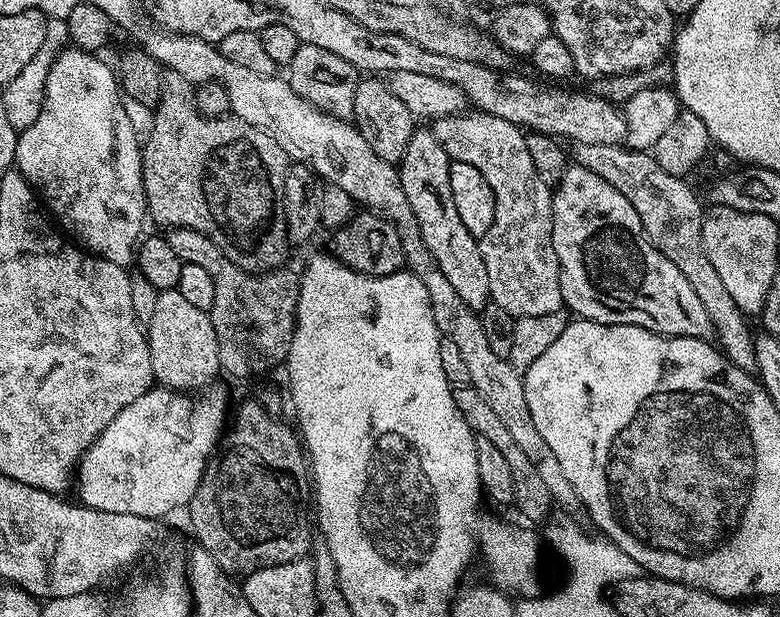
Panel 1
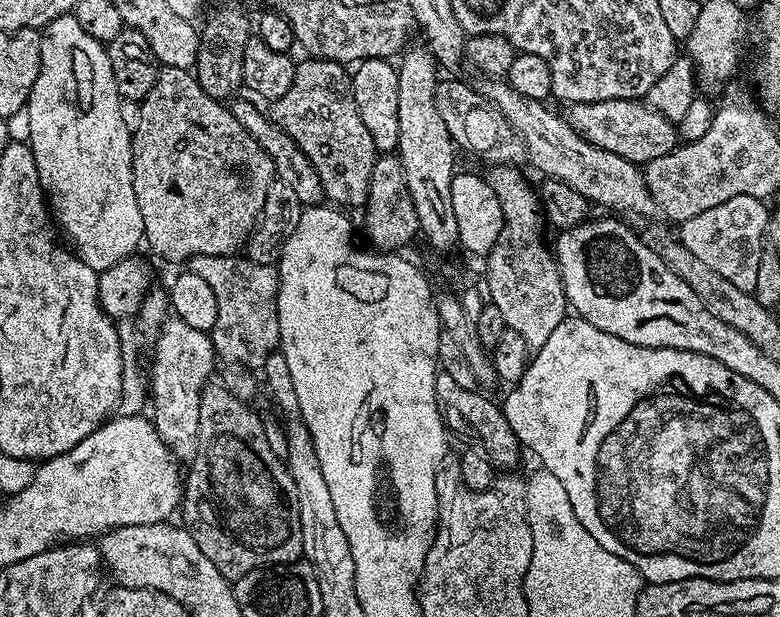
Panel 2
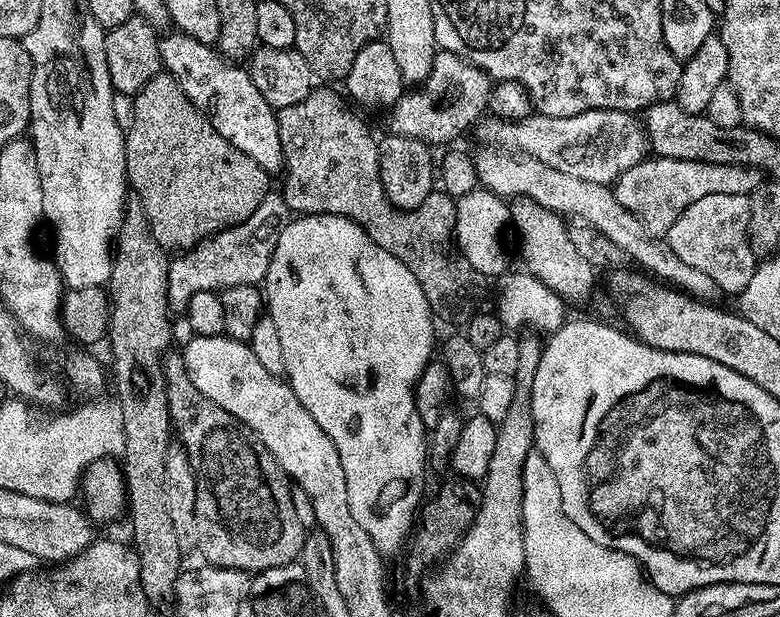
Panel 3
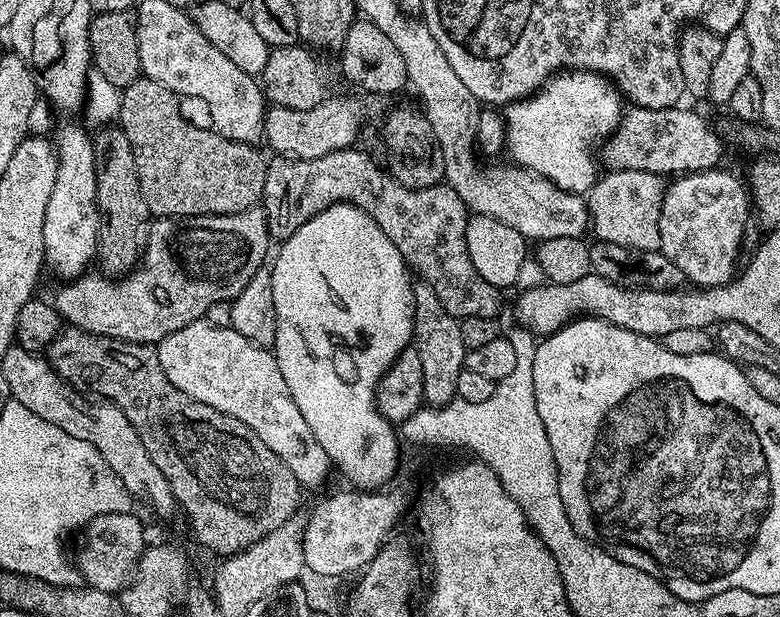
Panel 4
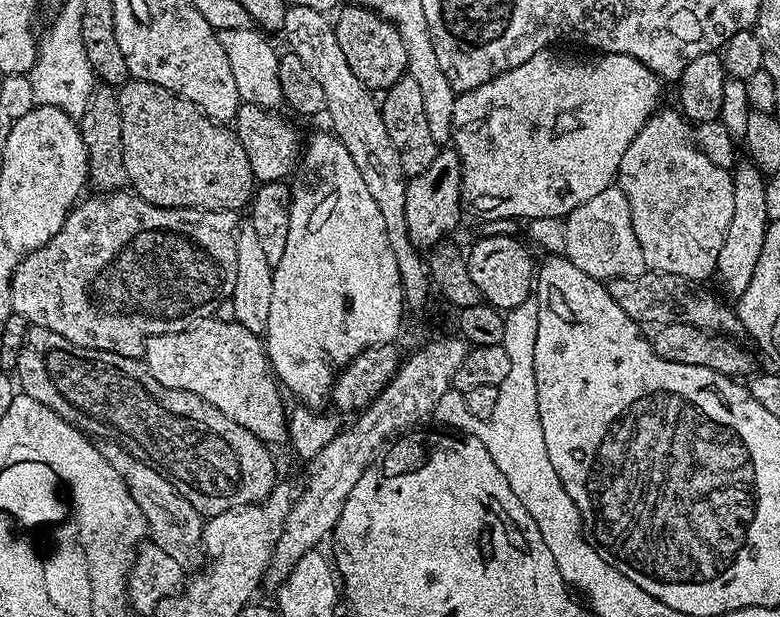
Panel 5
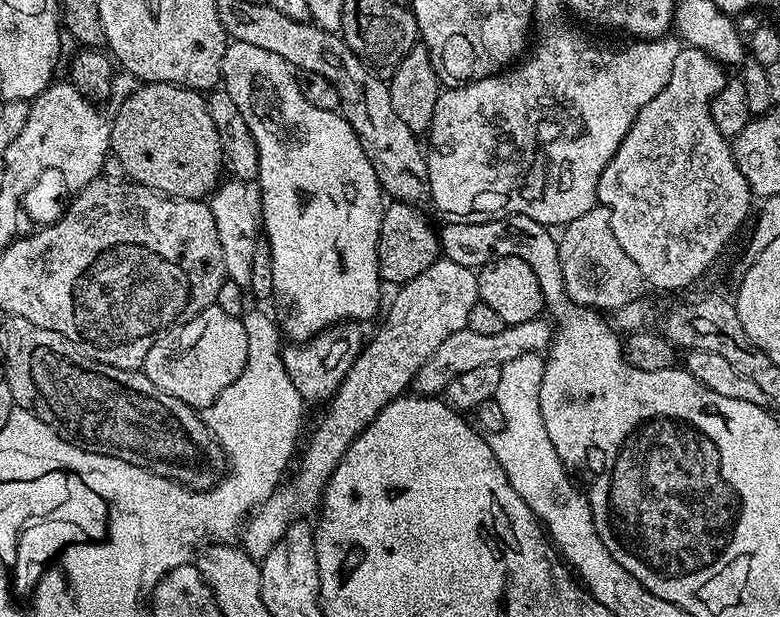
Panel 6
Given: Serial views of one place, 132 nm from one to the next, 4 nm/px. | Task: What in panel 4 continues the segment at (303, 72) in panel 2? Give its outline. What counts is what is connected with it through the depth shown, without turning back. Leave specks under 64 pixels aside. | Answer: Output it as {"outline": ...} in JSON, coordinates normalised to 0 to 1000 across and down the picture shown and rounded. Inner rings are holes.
{"outline":[[[460,238],[440,240],[432,246],[418,250],[413,256],[397,256],[396,259],[374,259],[369,253],[350,251],[344,259],[341,276],[341,301],[336,335],[344,361],[344,381],[350,391],[363,392],[382,373],[403,347],[414,350],[418,339],[429,331],[453,331],[459,334],[510,399],[510,412],[515,412],[518,426],[537,452],[546,455],[551,470],[562,480],[562,489],[582,514],[594,515],[628,515],[636,519],[641,506],[642,468],[628,464],[613,438],[608,438],[608,425],[603,425],[603,405],[597,405],[597,366],[603,348],[592,321],[572,295],[565,295],[550,305],[522,305],[508,297],[501,284],[497,285],[471,253],[460,246]]]}

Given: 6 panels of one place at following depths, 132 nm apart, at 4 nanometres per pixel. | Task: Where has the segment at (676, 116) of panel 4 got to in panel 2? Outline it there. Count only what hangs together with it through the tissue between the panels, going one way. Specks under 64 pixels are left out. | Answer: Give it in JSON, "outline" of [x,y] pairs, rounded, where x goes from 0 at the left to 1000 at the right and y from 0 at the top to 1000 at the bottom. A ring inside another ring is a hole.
{"outline":[[[565,128],[559,139],[559,170],[562,185],[567,185],[567,198],[577,211],[577,224],[586,241],[612,246],[626,259],[636,259],[641,269],[662,269],[673,258],[674,248],[671,232],[659,219],[650,194],[609,141],[594,136],[590,130]]]}

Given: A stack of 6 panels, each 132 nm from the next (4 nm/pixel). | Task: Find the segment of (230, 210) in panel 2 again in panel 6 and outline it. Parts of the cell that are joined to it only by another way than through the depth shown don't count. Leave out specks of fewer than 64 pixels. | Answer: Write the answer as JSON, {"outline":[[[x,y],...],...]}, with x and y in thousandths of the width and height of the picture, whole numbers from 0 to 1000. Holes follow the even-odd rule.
{"outline":[[[199,133],[181,135],[176,143],[167,151],[165,156],[158,157],[153,164],[154,177],[149,182],[149,190],[145,186],[141,194],[141,246],[154,264],[154,272],[160,279],[158,284],[163,287],[168,297],[179,298],[183,305],[192,305],[196,311],[212,319],[224,321],[228,324],[262,324],[271,319],[283,297],[285,284],[290,267],[287,264],[287,238],[282,229],[279,211],[274,204],[274,191],[269,191],[269,178],[267,177],[265,160],[249,143],[235,143],[231,136],[203,136]]]}

